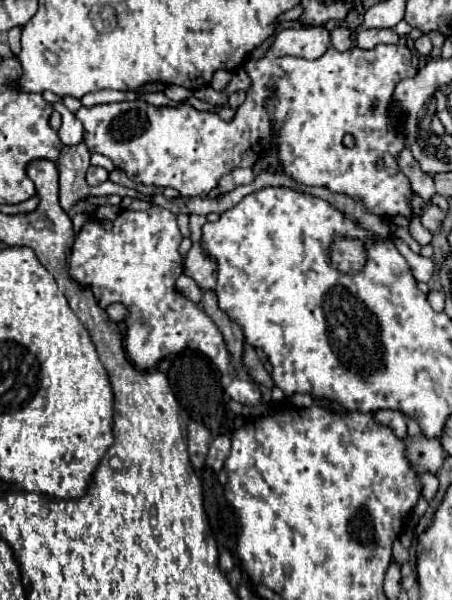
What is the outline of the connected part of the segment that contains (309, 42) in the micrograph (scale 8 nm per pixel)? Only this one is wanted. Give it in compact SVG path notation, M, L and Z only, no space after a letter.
M289 28L281 30L273 44L271 50L273 54L279 56L299 56L299 58L319 58L323 52L331 46L329 32L325 28Z

